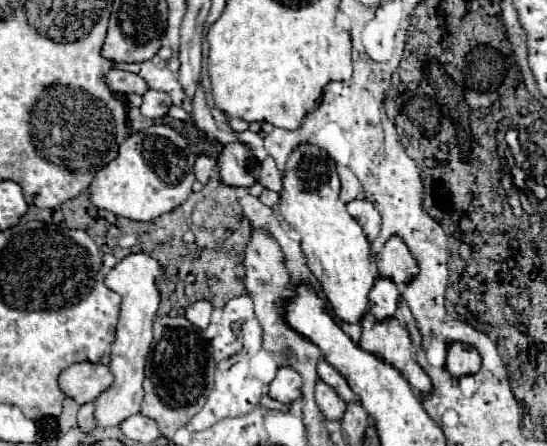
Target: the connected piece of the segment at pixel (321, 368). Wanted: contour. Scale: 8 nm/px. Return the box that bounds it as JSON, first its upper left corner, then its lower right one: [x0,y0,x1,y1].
[318,360,360,404]

